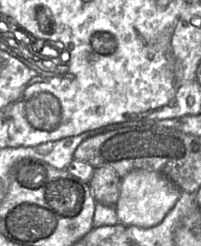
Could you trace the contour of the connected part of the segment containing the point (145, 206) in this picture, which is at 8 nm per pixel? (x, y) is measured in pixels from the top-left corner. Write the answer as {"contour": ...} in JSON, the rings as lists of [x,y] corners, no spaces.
{"contour":[[[136,169],[121,178],[120,195],[115,210],[119,223],[127,226],[149,228],[159,224],[174,207],[181,190],[168,177],[160,173]]]}

